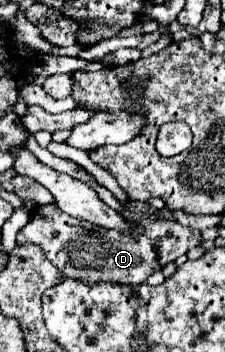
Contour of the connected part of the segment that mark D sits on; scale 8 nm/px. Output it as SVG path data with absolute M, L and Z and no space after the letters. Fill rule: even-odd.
M129 203L125 205L123 217L133 221L133 231L109 231L99 229L97 225L73 219L65 215L57 205L37 207L31 221L19 231L17 243L35 243L39 245L47 259L63 271L65 277L79 279L83 283L93 281L109 281L109 283L123 283L123 285L139 285L145 283L149 275L161 271L167 263L175 261L177 257L185 255L191 247L201 243L201 233L193 227L183 227L175 221L157 219L153 207L147 203ZM89 267L89 269L79 269ZM103 267L103 271L97 271Z

